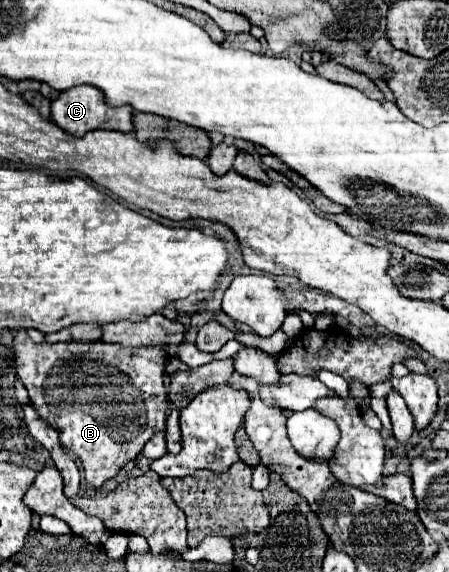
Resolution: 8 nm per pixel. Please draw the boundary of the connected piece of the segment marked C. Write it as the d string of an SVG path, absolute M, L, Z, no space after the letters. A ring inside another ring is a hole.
M78 85L68 91L62 91L56 101L52 101L52 113L50 119L64 129L66 133L74 137L84 137L92 129L112 129L112 131L122 131L122 133L132 133L134 123L132 123L132 107L110 107L102 93L92 87L92 85Z

